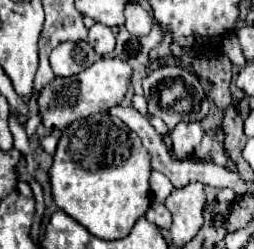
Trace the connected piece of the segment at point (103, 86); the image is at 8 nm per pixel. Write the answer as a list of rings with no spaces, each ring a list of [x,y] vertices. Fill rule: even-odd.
[[[99,59],[89,69],[73,75],[73,77],[55,77],[47,83],[37,97],[37,111],[45,129],[65,129],[73,121],[87,117],[91,113],[103,113],[115,105],[119,105],[125,97],[127,85],[131,77],[131,67],[121,59]]]

